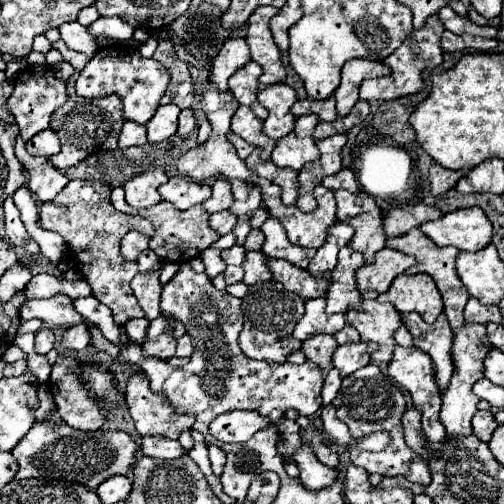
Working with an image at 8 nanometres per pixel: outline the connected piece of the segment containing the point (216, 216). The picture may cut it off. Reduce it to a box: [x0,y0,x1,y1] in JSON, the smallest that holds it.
[209,211,237,235]

